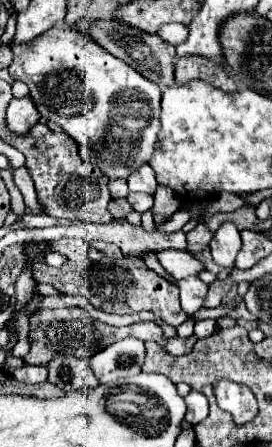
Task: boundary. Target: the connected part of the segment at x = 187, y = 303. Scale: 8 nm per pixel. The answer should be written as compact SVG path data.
M198 277L180 279L176 285L180 289L180 305L182 305L182 311L188 317L192 317L202 307L202 301L206 297L208 287Z

